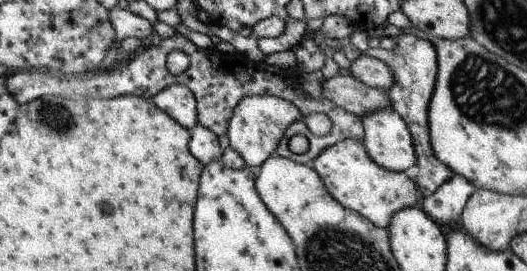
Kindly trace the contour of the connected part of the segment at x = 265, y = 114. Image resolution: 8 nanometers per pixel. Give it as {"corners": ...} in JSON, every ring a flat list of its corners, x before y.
{"corners":[[250,95,242,97,233,109,225,134,229,147,241,157,246,167,257,169,282,141,286,127,299,117,292,103,274,95]]}

